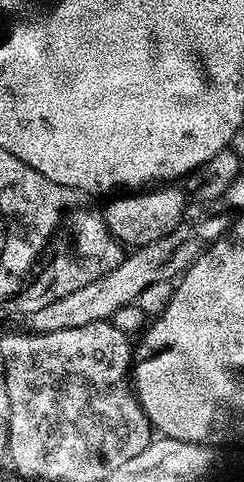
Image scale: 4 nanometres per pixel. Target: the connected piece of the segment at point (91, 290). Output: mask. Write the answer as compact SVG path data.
M206 215L203 219L183 221L172 233L160 237L160 241L148 241L148 245L131 250L123 258L116 269L112 269L104 277L96 281L88 281L76 293L68 293L68 297L60 297L60 301L52 301L52 305L44 305L44 309L36 309L28 317L29 330L34 333L56 333L56 329L80 329L84 325L92 325L92 321L110 321L114 314L125 303L133 304L138 294L148 285L156 285L156 281L170 283L181 277L198 259L199 255L216 239L221 239L228 230L228 219L222 215Z

